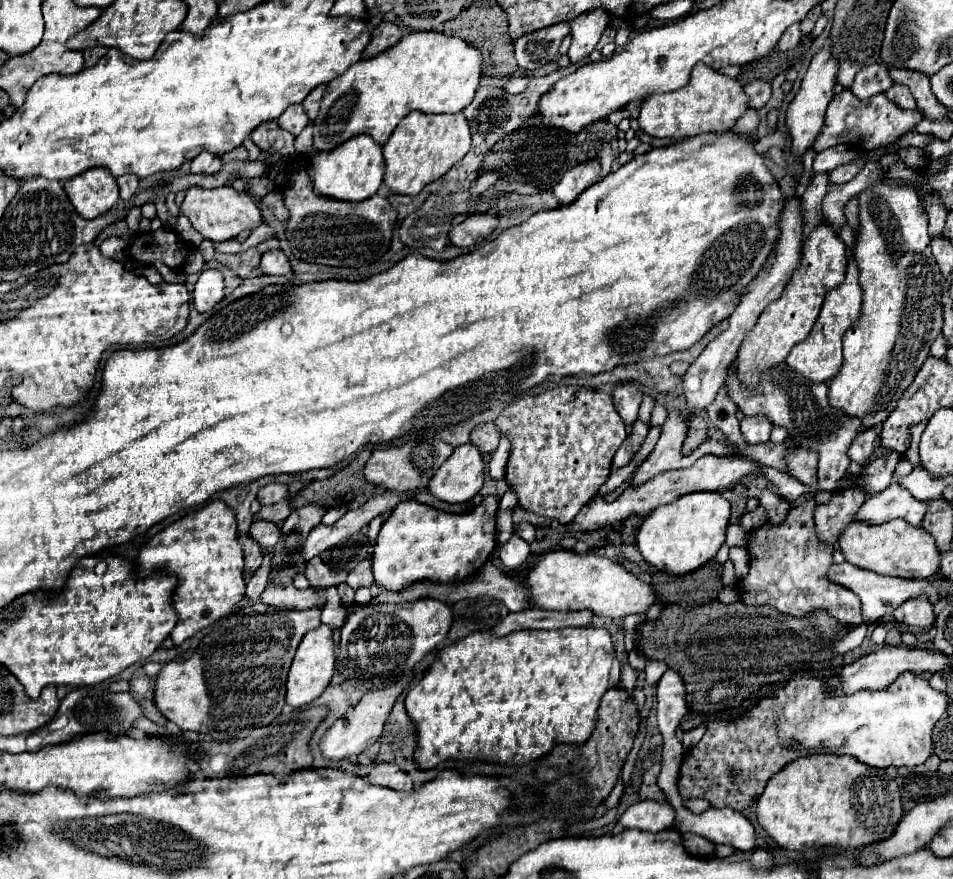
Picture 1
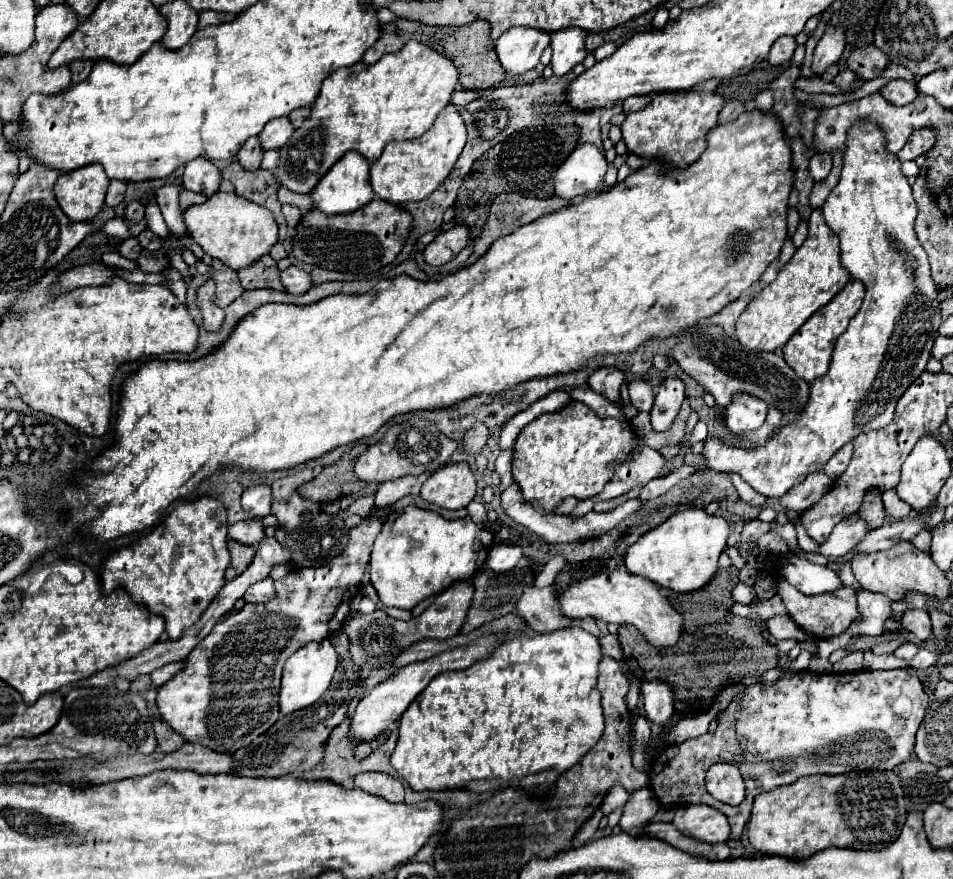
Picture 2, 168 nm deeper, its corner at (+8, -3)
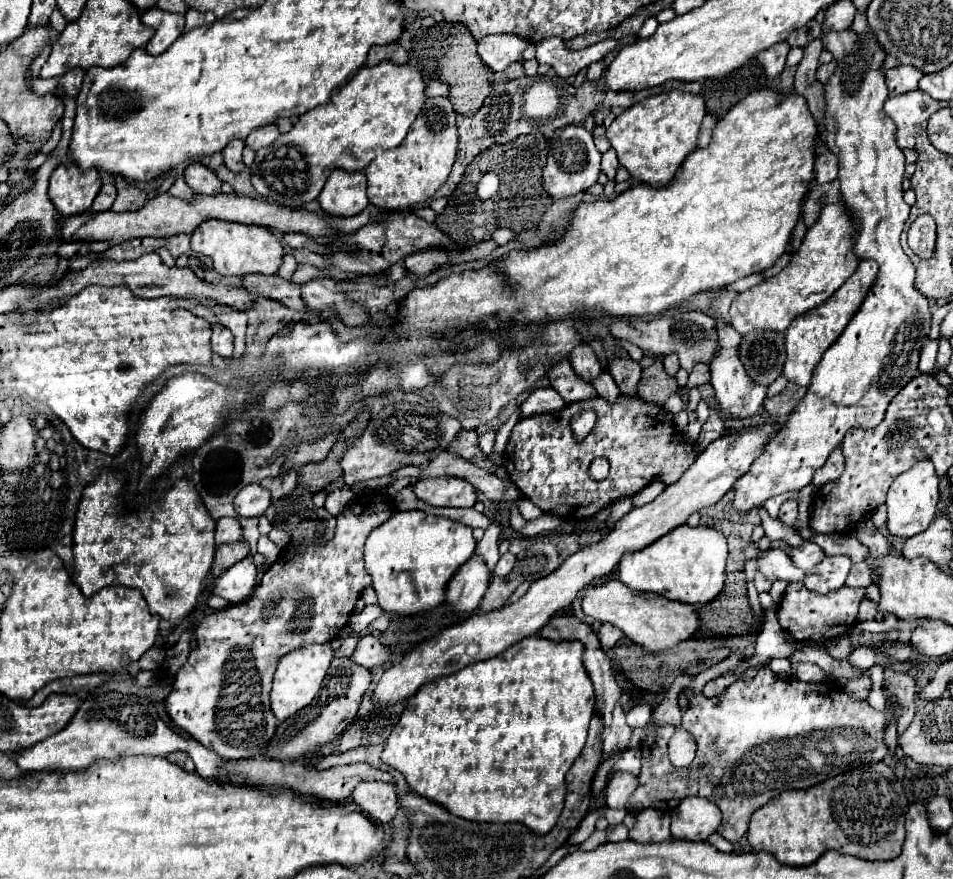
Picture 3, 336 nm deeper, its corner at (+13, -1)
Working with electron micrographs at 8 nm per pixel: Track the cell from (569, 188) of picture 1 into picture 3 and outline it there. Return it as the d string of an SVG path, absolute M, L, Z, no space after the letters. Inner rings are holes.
M567 125L559 129L551 139L547 163L543 167L543 189L553 199L565 199L565 197L577 195L597 183L597 177L601 171L599 163L601 163L601 153L593 143L593 135L579 125Z

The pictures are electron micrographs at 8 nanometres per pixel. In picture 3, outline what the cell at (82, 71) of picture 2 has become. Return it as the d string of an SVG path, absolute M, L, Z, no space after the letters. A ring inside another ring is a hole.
M71 69L63 77L59 77L59 85L61 85L61 89L65 91L67 97L75 99L79 95L79 89L81 89L81 83L83 83L83 75L85 75L83 69Z

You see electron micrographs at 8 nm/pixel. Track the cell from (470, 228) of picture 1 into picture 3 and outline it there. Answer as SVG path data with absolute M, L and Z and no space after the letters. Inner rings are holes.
M433 249L433 251L421 251L413 253L405 259L405 269L413 273L417 279L425 279L429 273L439 269L447 261L447 251L443 249Z

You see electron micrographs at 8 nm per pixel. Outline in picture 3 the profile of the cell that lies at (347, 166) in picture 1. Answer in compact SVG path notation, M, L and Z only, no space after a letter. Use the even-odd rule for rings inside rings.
M335 169L317 201L321 209L333 217L351 217L359 215L369 205L365 191L367 179L361 171L345 173L341 169Z

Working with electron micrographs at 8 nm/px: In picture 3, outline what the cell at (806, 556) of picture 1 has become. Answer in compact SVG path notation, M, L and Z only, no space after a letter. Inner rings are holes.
M791 583L783 595L777 619L779 619L781 629L793 641L803 643L803 641L813 639L813 633L819 633L829 627L847 627L849 629L855 623L857 609L859 609L863 595L865 595L865 589L861 589L861 587L857 587L857 589L855 587L841 587L841 589L831 591L827 595L819 595L819 593L805 589L801 583Z

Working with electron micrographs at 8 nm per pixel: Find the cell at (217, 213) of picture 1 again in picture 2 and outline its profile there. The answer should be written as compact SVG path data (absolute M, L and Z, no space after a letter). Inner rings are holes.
M216 193L200 205L190 205L184 211L184 223L190 237L210 255L222 259L230 269L242 269L266 255L278 241L278 227L272 213L236 193Z

